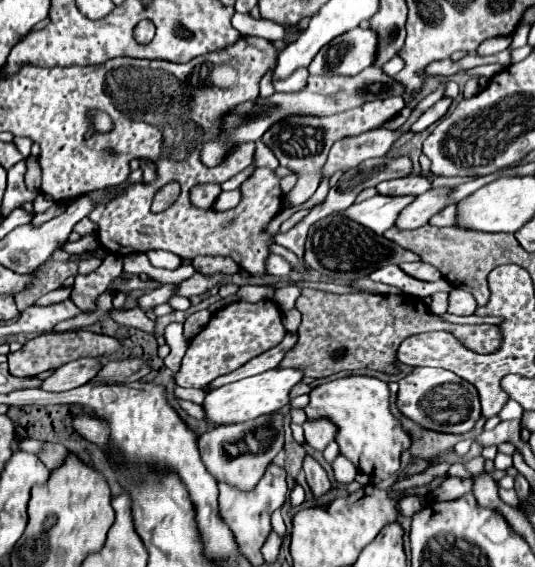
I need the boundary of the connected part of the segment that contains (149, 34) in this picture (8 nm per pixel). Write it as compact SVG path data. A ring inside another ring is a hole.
M148 19L140 21L134 29L134 38L138 43L149 43L155 35L155 25Z

